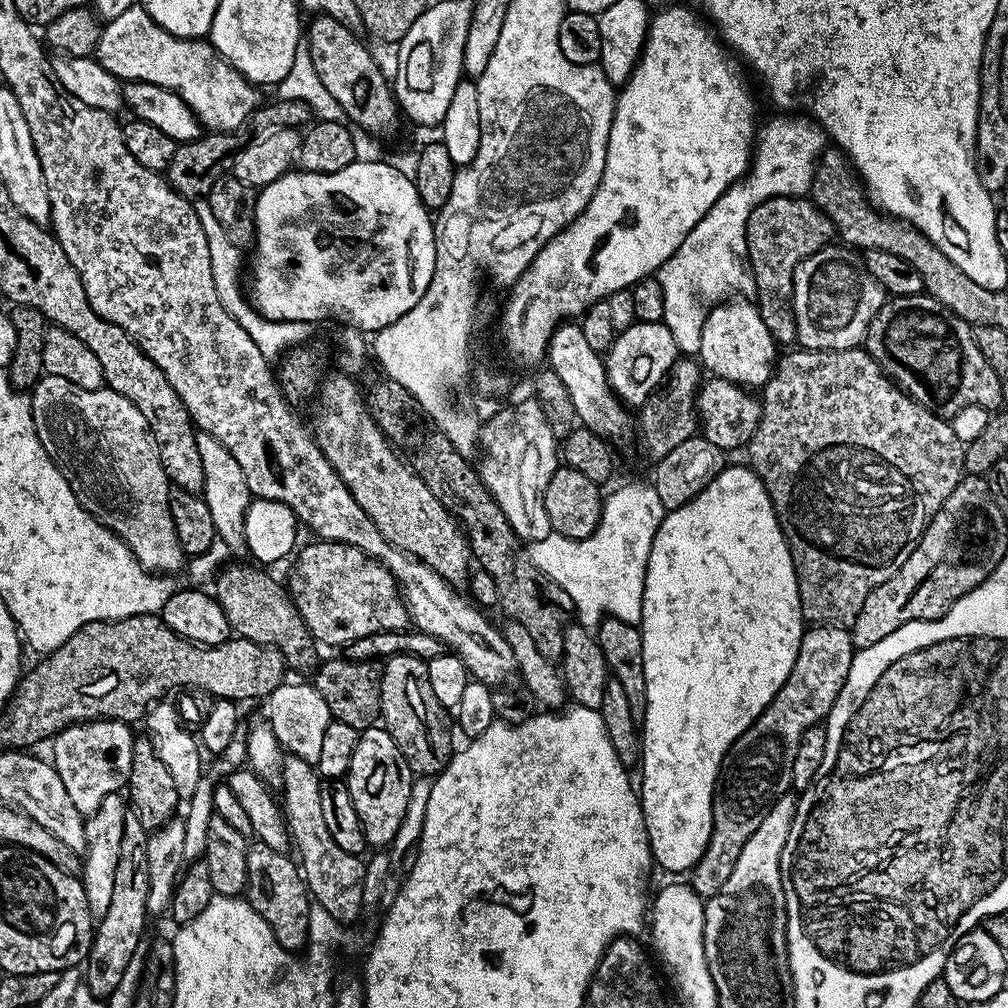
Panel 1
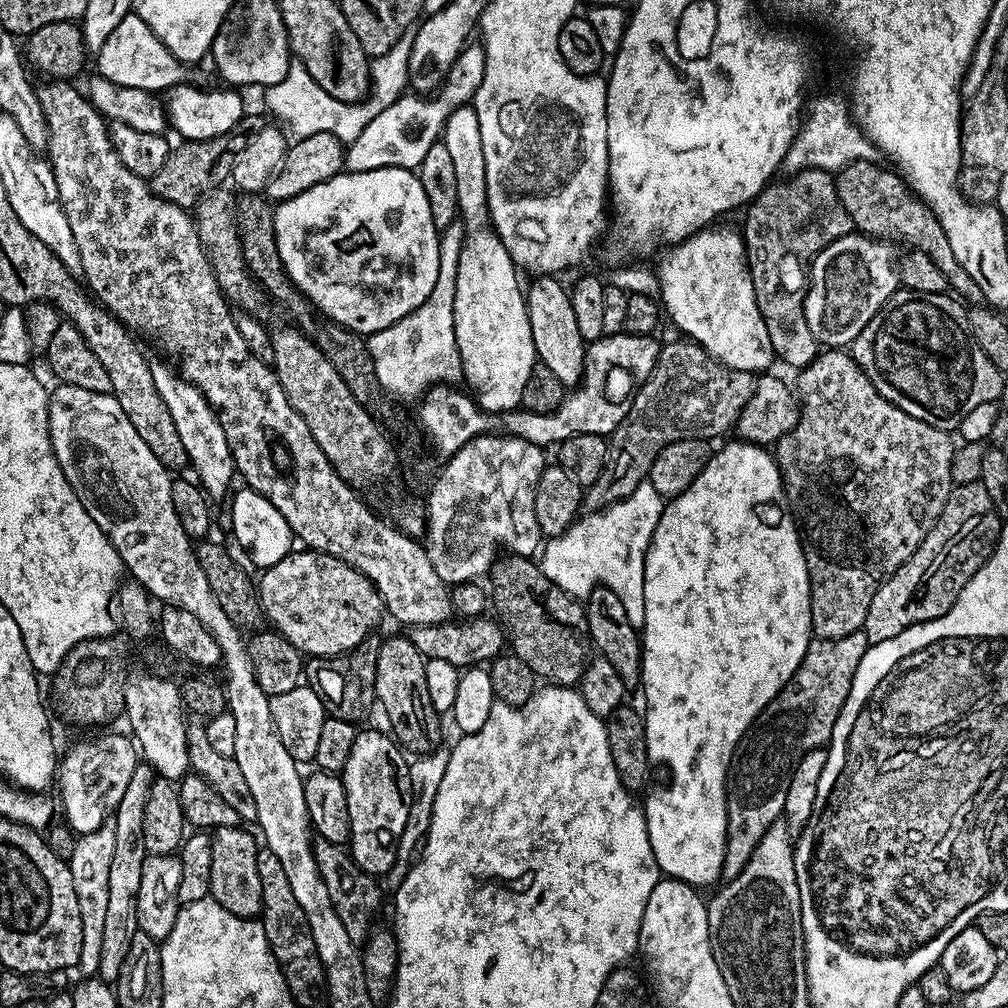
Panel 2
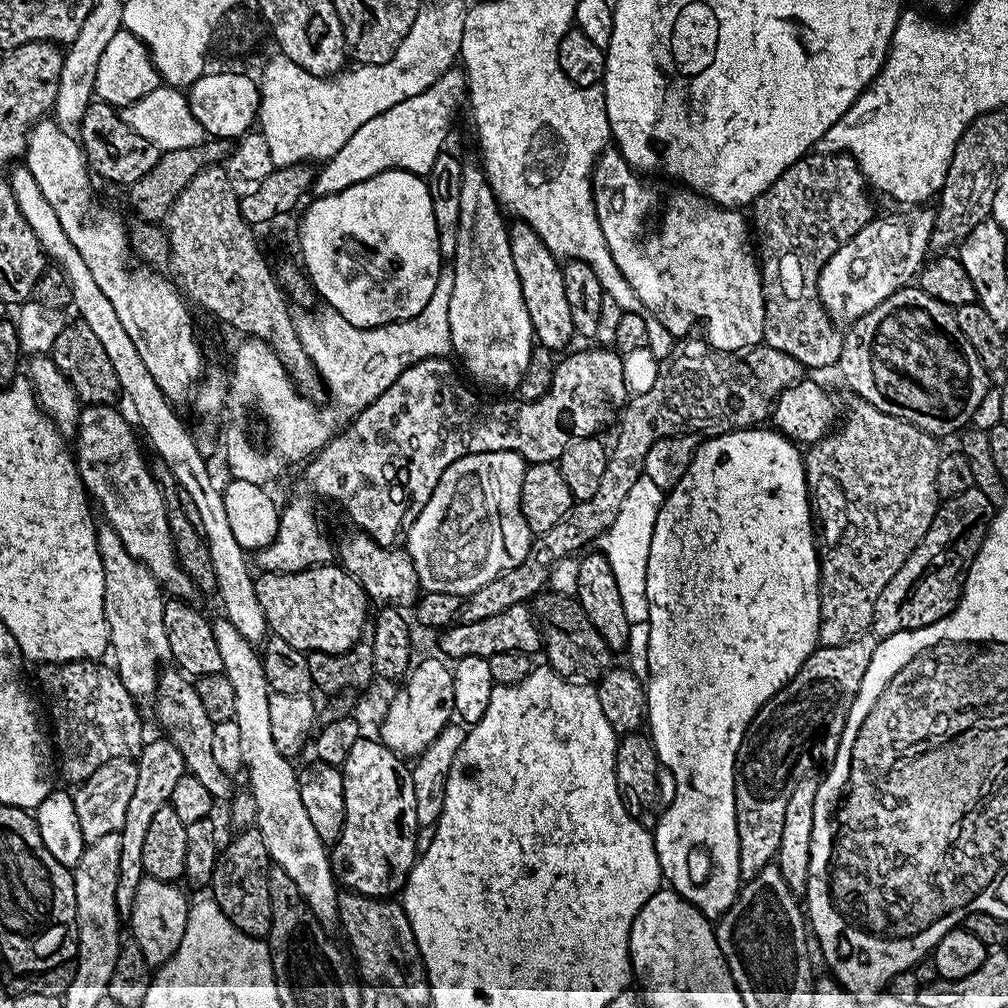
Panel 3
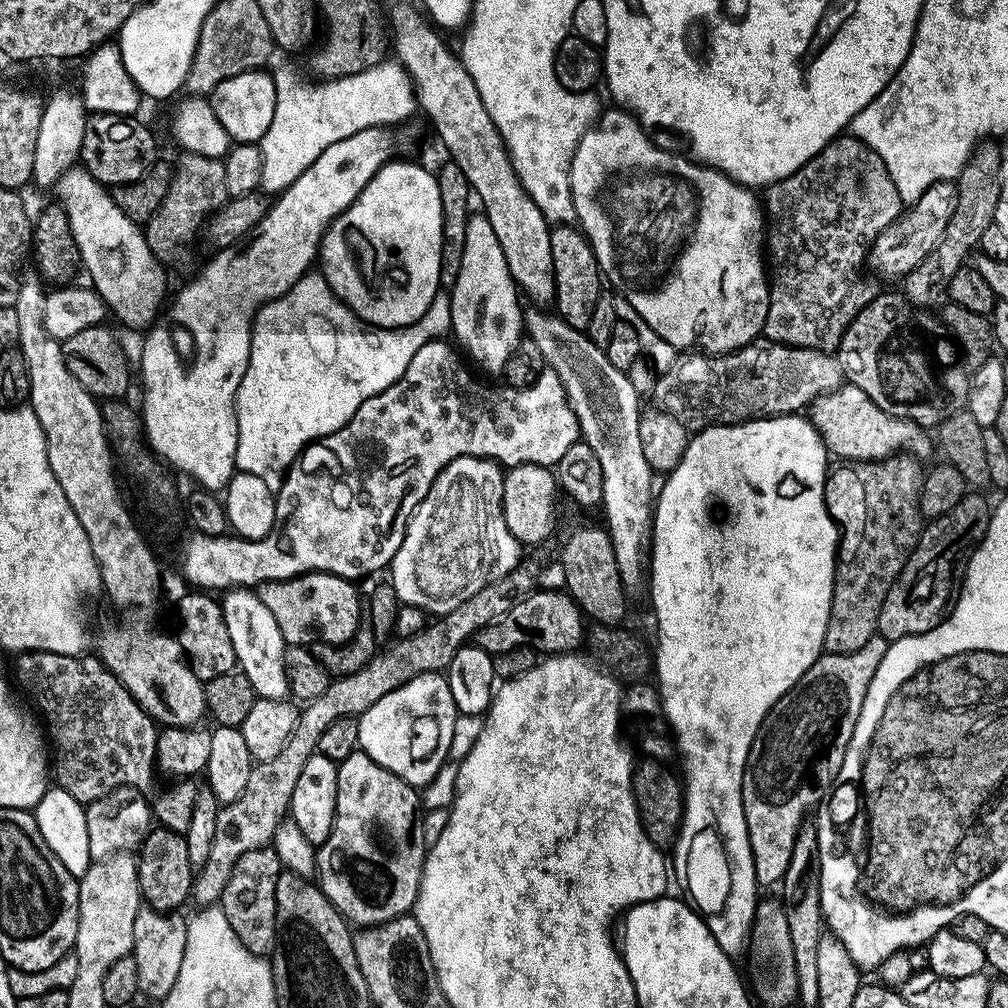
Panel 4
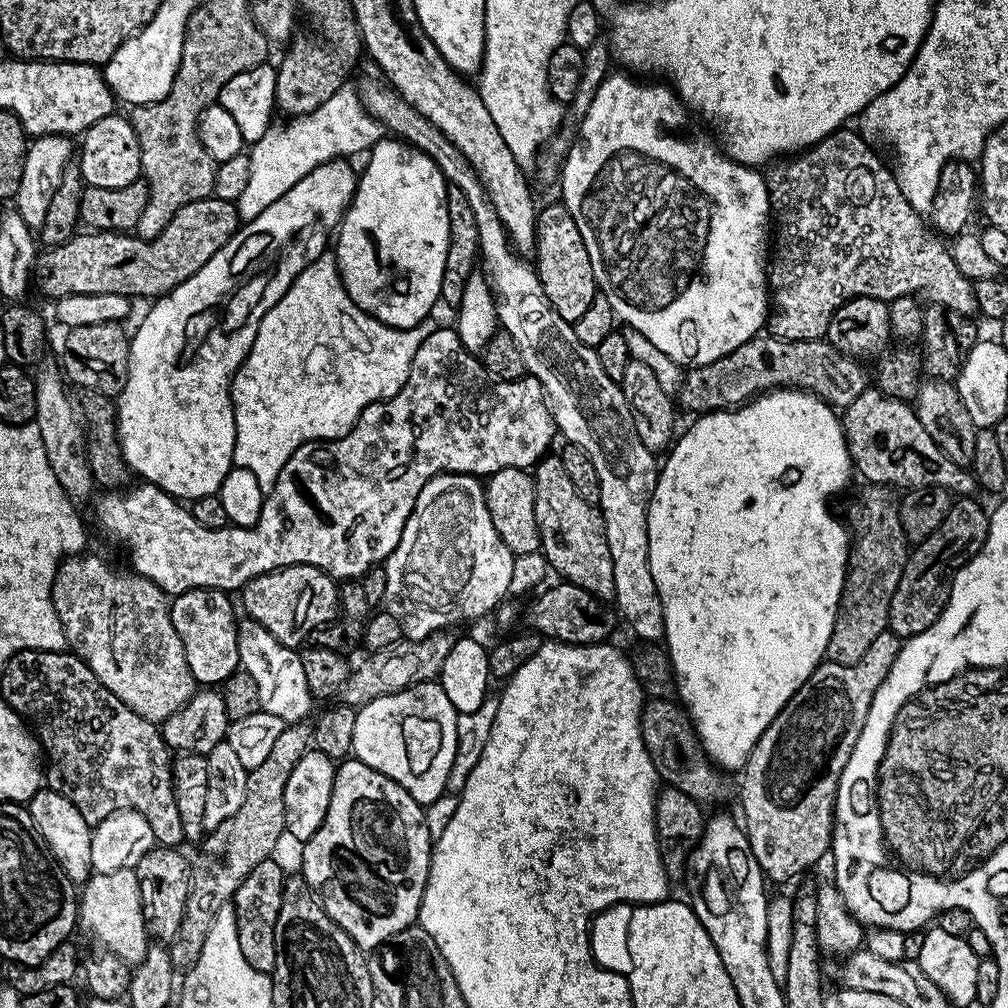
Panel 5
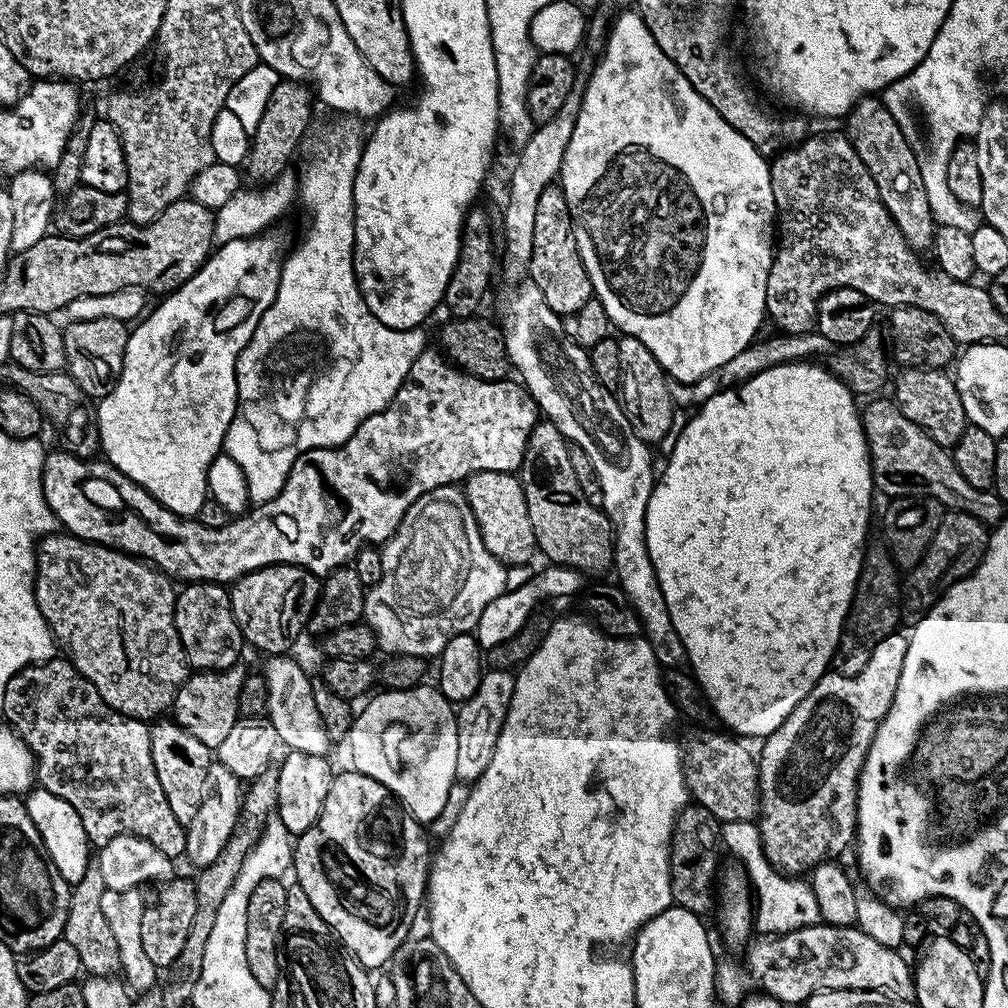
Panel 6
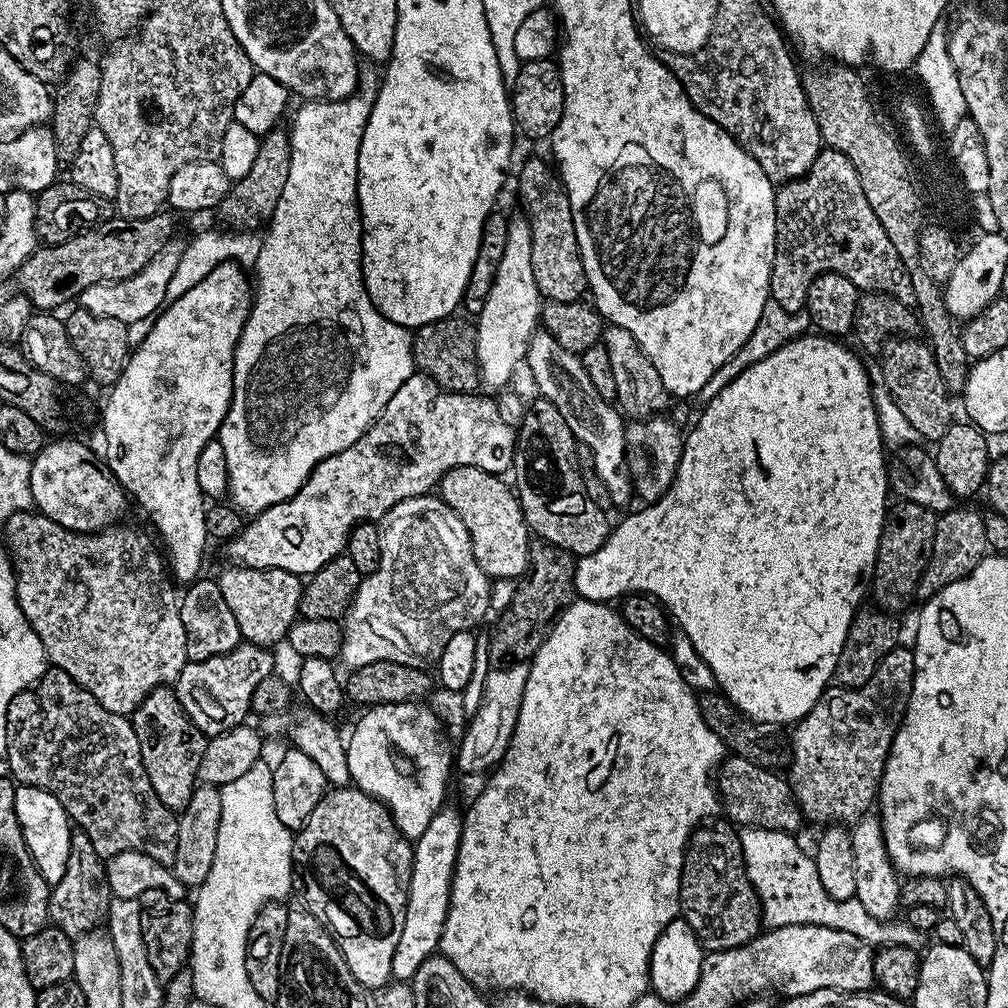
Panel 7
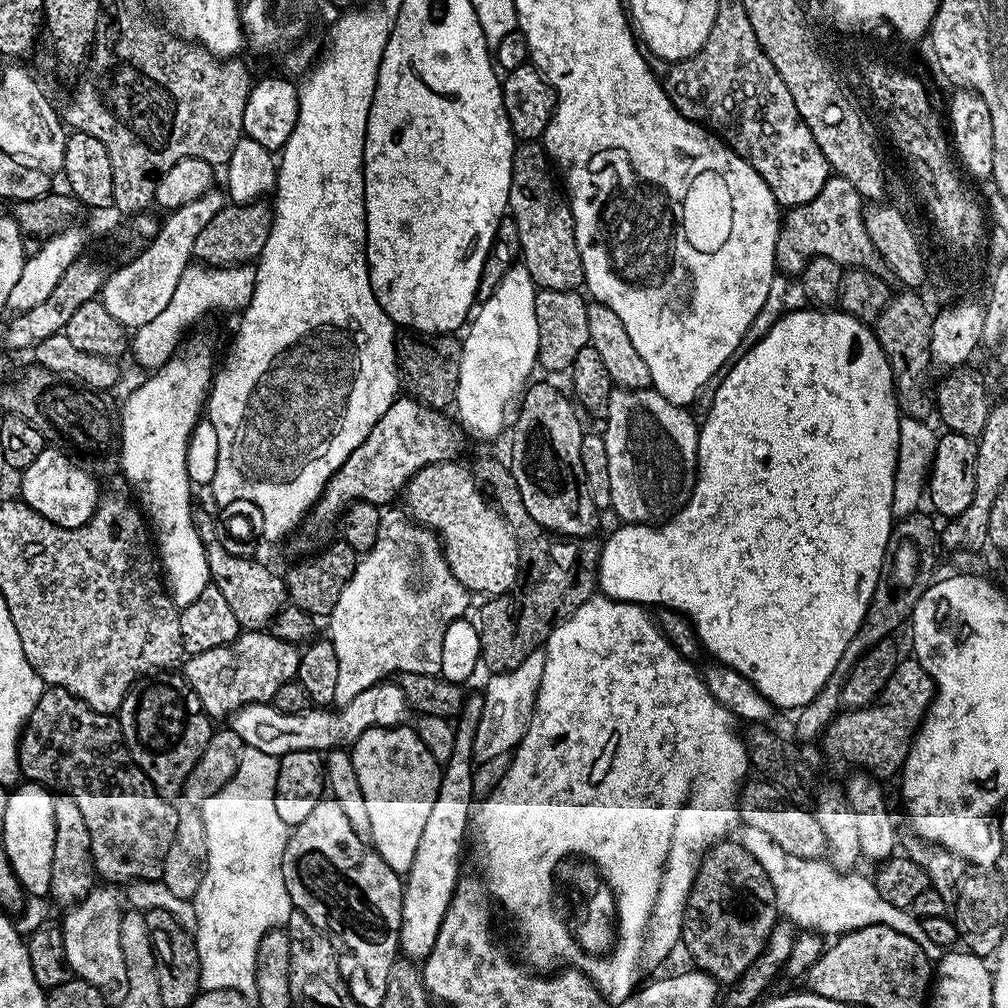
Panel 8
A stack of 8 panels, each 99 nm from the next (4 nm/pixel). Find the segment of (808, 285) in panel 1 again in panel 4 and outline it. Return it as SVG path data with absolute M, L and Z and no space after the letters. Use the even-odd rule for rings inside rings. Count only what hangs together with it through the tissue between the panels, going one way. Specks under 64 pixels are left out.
M942 180L923 192L920 199L891 224L877 240L872 241L870 249L870 268L880 276L906 277L943 238L943 232L951 220L956 204L957 185L951 180Z

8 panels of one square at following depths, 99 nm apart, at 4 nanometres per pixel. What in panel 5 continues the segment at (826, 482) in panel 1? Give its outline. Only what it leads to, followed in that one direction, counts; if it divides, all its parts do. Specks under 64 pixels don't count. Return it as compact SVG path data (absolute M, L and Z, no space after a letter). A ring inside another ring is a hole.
M868 486L865 489L852 504L850 536L854 543L848 557L844 593L840 596L840 613L836 616L830 642L824 651L827 663L842 666L862 662L866 650L874 646L874 638L888 628L888 602L902 578L910 551L910 541L894 515L893 505L891 508L888 504L880 504L885 489L880 486Z

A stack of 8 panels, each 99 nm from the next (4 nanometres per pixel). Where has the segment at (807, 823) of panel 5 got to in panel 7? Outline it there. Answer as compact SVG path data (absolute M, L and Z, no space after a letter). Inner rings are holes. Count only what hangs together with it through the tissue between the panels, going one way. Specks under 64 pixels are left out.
M898 646L894 650L890 650L890 654L886 654L886 658L882 658L882 662L876 667L876 673L870 678L870 682L866 682L866 686L861 688L841 688L839 686L829 687L820 697L818 702L814 702L812 709L806 715L797 720L794 727L791 729L792 740L790 736L790 759L787 761L786 779L788 786L792 790L792 797L796 800L796 805L800 807L801 817L805 821L813 820L819 826L851 826L860 820L863 816L869 815L868 808L877 803L878 789L880 787L880 779L884 773L886 766L886 758L888 751L892 745L892 738L896 735L896 729L901 723L902 714L907 710L910 702L910 694L912 693L912 683L914 682L914 674L916 673L916 657L911 647Z

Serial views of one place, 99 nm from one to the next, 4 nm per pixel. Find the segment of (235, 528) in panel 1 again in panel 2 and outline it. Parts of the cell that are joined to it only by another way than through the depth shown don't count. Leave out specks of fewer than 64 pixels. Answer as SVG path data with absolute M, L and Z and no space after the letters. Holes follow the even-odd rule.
M151 359L151 377L154 378L154 386L158 394L166 402L166 408L174 421L182 441L182 446L188 456L189 465L196 466L196 478L201 484L209 499L213 501L225 498L229 495L230 484L235 479L236 471L233 455L230 454L229 442L226 441L225 428L218 422L216 412L209 406L200 388L194 386L183 375L180 375L160 360Z

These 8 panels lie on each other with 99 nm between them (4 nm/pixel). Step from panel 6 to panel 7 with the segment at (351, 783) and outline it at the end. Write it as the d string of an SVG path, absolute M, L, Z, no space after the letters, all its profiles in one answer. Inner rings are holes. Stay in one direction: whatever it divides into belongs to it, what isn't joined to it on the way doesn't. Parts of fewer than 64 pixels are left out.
M336 786L325 791L292 842L292 862L299 883L304 883L303 903L332 933L346 966L350 966L350 974L369 990L383 989L393 979L391 963L406 919L413 845L400 833L383 803L355 786Z

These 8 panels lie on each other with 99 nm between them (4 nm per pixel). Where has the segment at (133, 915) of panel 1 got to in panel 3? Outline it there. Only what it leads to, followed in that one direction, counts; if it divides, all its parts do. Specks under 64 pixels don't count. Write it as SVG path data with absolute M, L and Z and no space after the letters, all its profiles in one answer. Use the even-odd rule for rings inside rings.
M167 738L159 739L149 739L139 756L135 757L138 778L134 781L134 795L126 805L126 822L119 830L122 854L118 854L118 890L114 893L114 902L121 918L131 917L134 894L138 894L138 882L146 875L142 866L142 842L146 842L150 818L154 818L154 814L158 814L158 810L162 810L162 806L171 801L178 778L186 774L184 759L178 746L174 746Z

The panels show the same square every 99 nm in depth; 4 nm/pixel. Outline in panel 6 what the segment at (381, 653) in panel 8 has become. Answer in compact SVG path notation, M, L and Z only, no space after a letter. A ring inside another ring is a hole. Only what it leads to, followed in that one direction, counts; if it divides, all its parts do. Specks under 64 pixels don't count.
M455 483L438 486L434 490L419 496L410 506L410 510L406 510L406 514L400 520L400 525L396 527L396 532L383 545L382 553L382 568L392 568L392 572L396 572L396 584L383 584L380 580L376 585L379 588L384 588L384 600L388 600L388 604L396 604L396 608L412 608L412 612L420 612L422 614L433 612L435 614L435 612L440 612L440 608L448 608L448 604L453 604L455 600L472 600L472 616L480 616L482 610L486 610L486 606L490 606L492 597L499 596L502 591L502 585L499 584L502 565L499 560L492 557L490 550L484 548L482 534L478 530L478 522L470 510L468 499L464 496L464 489Z

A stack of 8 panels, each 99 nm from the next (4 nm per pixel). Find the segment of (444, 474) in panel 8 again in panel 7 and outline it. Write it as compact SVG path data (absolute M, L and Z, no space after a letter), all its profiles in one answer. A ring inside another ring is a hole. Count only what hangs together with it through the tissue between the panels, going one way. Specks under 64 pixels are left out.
M458 466L440 479L438 495L454 509L458 518L462 518L470 534L474 558L485 577L493 581L515 581L524 575L528 569L530 529L520 509L520 498L509 481L507 484L497 473L487 472L478 466Z

